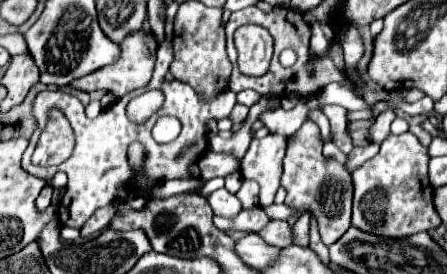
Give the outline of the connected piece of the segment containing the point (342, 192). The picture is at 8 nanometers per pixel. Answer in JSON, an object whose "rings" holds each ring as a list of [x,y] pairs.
{"rings":[[[311,120],[303,122],[303,126],[295,132],[293,138],[287,140],[287,154],[283,158],[283,176],[281,186],[287,190],[285,204],[295,206],[299,212],[291,216],[287,222],[295,224],[295,220],[307,210],[317,216],[319,232],[325,246],[335,244],[347,228],[351,226],[351,174],[337,160],[323,160],[323,140],[319,138],[319,126]]]}

